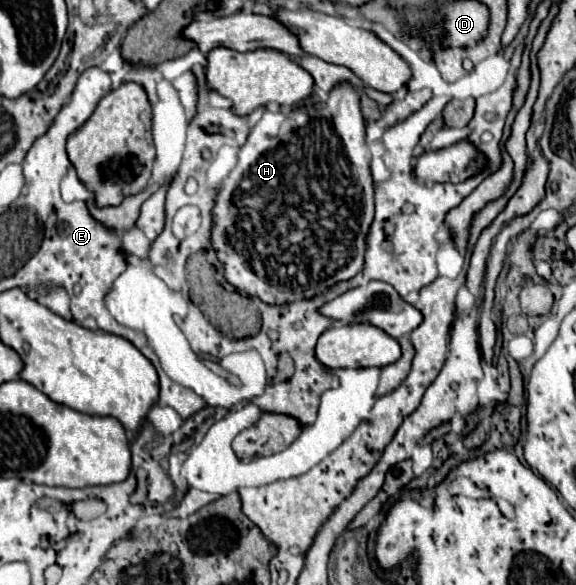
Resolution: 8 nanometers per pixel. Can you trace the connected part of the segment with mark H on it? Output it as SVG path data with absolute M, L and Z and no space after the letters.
M339 84L331 90L329 100L315 104L315 106L299 106L293 108L289 114L281 112L267 112L267 120L259 120L247 136L247 142L239 148L239 160L233 172L217 186L213 214L213 228L211 228L211 244L215 248L217 260L223 264L223 278L241 294L249 298L259 298L265 304L289 304L297 300L315 298L339 282L351 280L357 276L365 266L365 250L367 250L367 234L373 224L373 176L371 176L371 154L365 144L365 120L359 108L359 92L349 84Z

